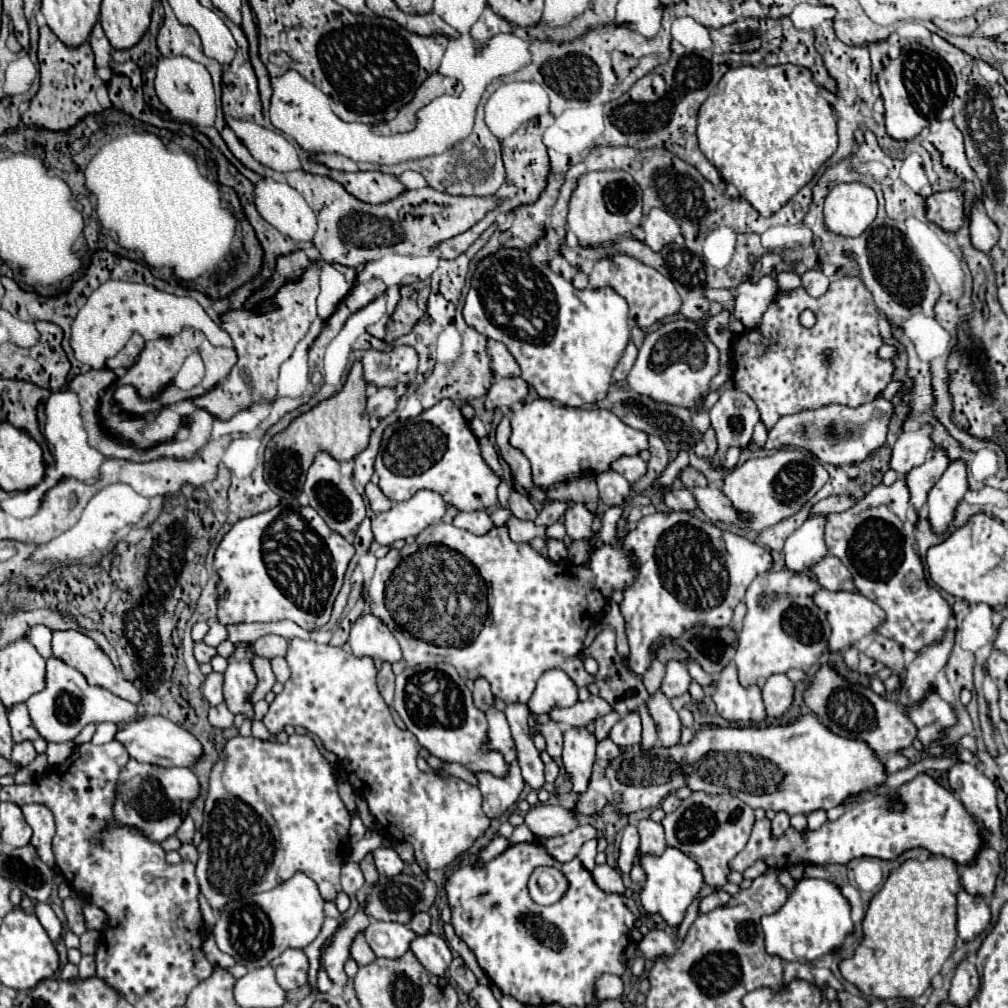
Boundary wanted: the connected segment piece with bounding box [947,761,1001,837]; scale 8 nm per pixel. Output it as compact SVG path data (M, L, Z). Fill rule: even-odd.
M957 761L949 771L949 785L963 807L979 819L993 837L1001 837L1001 815L995 801L995 785L975 765Z

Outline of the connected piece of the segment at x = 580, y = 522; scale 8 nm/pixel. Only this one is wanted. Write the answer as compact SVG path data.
M577 503L565 511L565 527L567 535L571 539L589 539L591 537L591 525L595 515L585 507L585 503Z

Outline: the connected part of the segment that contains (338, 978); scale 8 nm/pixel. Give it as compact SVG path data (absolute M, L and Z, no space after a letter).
M359 907L359 911L331 935L331 943L325 947L323 963L327 973L335 975L335 984L346 985L348 976L343 967L351 959L351 945L355 937L365 931L367 923L369 923L369 917L363 915L363 909Z

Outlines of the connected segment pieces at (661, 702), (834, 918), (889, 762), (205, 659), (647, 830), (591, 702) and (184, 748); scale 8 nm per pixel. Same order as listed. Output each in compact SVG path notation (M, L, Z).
M661 691L649 695L647 703L647 711L653 717L653 721L657 723L657 735L661 739L661 743L665 747L671 747L675 743L679 743L679 735L681 735L681 721L677 717L677 711L673 709L669 697L665 697Z
M797 879L795 889L789 893L785 905L761 919L765 931L765 949L771 955L779 955L785 961L803 961L813 963L815 959L829 955L843 939L851 933L851 905L843 897L841 889L829 879Z
M895 753L895 755L891 755L889 759L883 761L883 767L885 767L887 773L895 773L895 771L899 771L899 769L909 767L909 761L907 761L901 753Z
M203 641L201 643L195 643L195 659L199 661L199 663L209 663L209 659L215 655L215 649L213 647L209 647L209 645L205 645Z
M653 819L639 821L639 837L641 837L641 845L639 845L641 853L659 855L659 851L663 851L663 847L667 847L663 825L655 823Z
M591 695L587 701L577 701L573 707L553 709L549 717L557 723L565 723L571 727L585 727L593 723L599 715L607 715L607 711L611 711L609 703L599 695Z
M139 715L135 721L119 723L119 729L121 731L117 731L115 739L123 743L127 753L141 763L153 763L161 767L191 767L203 753L197 737L193 737L189 731L185 731L183 727L175 725L165 717Z

